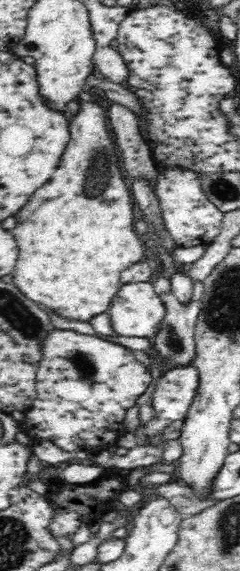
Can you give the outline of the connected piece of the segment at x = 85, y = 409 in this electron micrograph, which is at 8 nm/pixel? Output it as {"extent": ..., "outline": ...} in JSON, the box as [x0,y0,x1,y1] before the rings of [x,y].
{"extent":[22,329,151,452],"outline":[[[70,329],[49,330],[41,342],[41,353],[42,362],[36,373],[36,397],[22,422],[25,432],[34,439],[33,442],[49,438],[59,448],[69,452],[109,450],[126,432],[123,427],[125,410],[131,408],[151,384],[151,373],[138,362],[129,348]]]}

